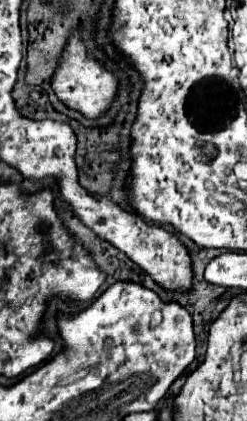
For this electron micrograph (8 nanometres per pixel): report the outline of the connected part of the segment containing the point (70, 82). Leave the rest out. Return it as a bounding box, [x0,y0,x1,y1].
[52,31,116,117]

